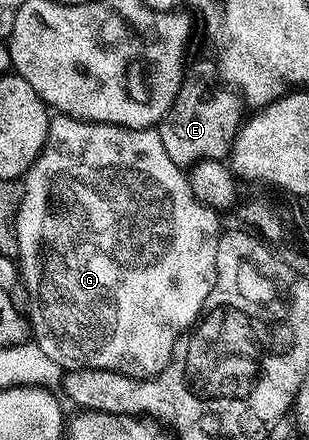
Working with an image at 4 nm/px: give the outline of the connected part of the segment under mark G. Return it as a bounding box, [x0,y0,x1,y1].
[16,115,220,380]

